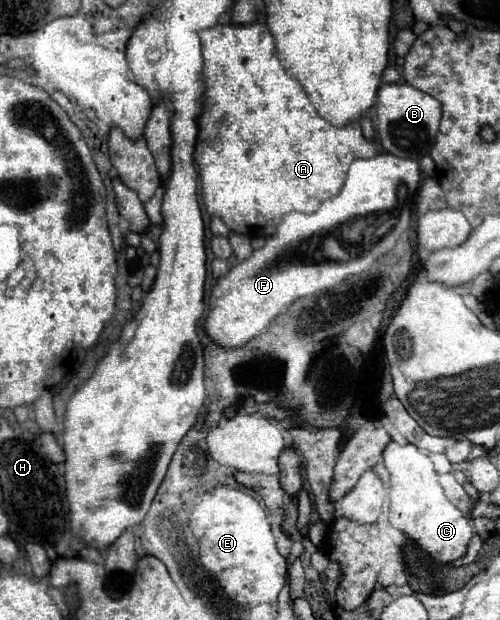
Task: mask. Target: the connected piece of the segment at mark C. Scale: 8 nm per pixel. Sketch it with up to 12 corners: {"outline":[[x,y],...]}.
{"outline":[[392,442],[390,524],[434,560],[468,552],[472,520],[430,458]]}

